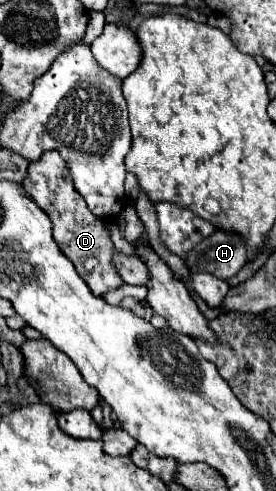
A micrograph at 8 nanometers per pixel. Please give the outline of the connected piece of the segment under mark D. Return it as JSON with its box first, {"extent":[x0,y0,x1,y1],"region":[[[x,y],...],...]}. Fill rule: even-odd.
{"extent":[23,151,123,297],"region":[[[49,151],[39,161],[29,163],[29,171],[23,181],[23,187],[31,195],[31,199],[49,215],[53,223],[53,237],[59,249],[63,251],[63,255],[67,255],[73,261],[77,273],[89,285],[93,295],[101,297],[103,293],[121,287],[123,279],[119,279],[119,273],[111,263],[115,247],[109,237],[109,231],[103,227],[103,221],[87,209],[83,197],[75,191],[71,183],[71,175],[67,171],[67,163],[61,159],[61,155]]]}

